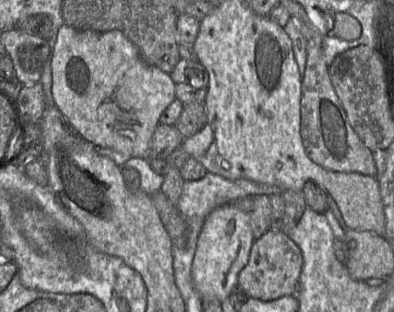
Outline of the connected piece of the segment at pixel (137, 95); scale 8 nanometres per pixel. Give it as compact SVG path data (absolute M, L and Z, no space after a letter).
M63 24L51 55L52 96L65 119L85 140L132 158L148 158L152 136L163 111L176 99L169 74L145 62L137 47L119 30L77 30Z

